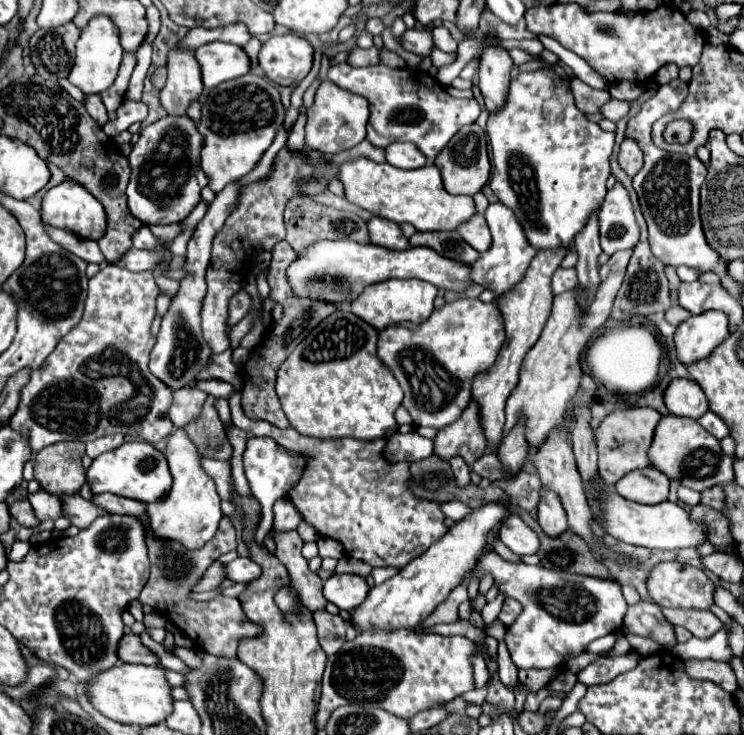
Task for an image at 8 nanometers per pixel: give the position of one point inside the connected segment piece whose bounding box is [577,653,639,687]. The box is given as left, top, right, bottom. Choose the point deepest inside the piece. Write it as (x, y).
(605, 669)

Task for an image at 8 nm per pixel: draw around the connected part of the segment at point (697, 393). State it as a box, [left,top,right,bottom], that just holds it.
[665,379,709,419]

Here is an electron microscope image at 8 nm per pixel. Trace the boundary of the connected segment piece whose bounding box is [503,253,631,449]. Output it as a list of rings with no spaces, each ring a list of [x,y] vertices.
[[[615,253],[605,265],[601,265],[601,289],[597,291],[597,297],[593,301],[593,305],[589,307],[589,313],[581,313],[577,309],[577,301],[573,301],[575,297],[575,289],[569,291],[569,293],[563,293],[563,295],[557,295],[553,299],[553,311],[551,311],[551,317],[539,337],[539,341],[533,345],[533,349],[527,353],[525,361],[523,361],[523,367],[521,367],[521,379],[519,379],[519,385],[513,389],[511,397],[507,399],[507,409],[505,409],[505,415],[507,415],[507,423],[505,423],[505,429],[503,433],[507,435],[515,425],[517,421],[523,417],[525,419],[525,439],[529,443],[529,447],[539,447],[549,431],[557,425],[557,421],[561,421],[565,409],[569,407],[569,401],[573,399],[573,393],[579,391],[579,385],[581,381],[581,369],[579,369],[579,359],[581,359],[581,353],[585,351],[587,343],[593,339],[593,335],[599,331],[599,327],[609,319],[609,313],[611,313],[611,305],[613,305],[613,299],[617,295],[617,289],[621,287],[621,281],[625,277],[625,267],[629,263],[629,257],[631,253]]]

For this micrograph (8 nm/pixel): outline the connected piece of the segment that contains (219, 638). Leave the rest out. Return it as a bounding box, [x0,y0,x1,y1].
[139,517,261,657]

